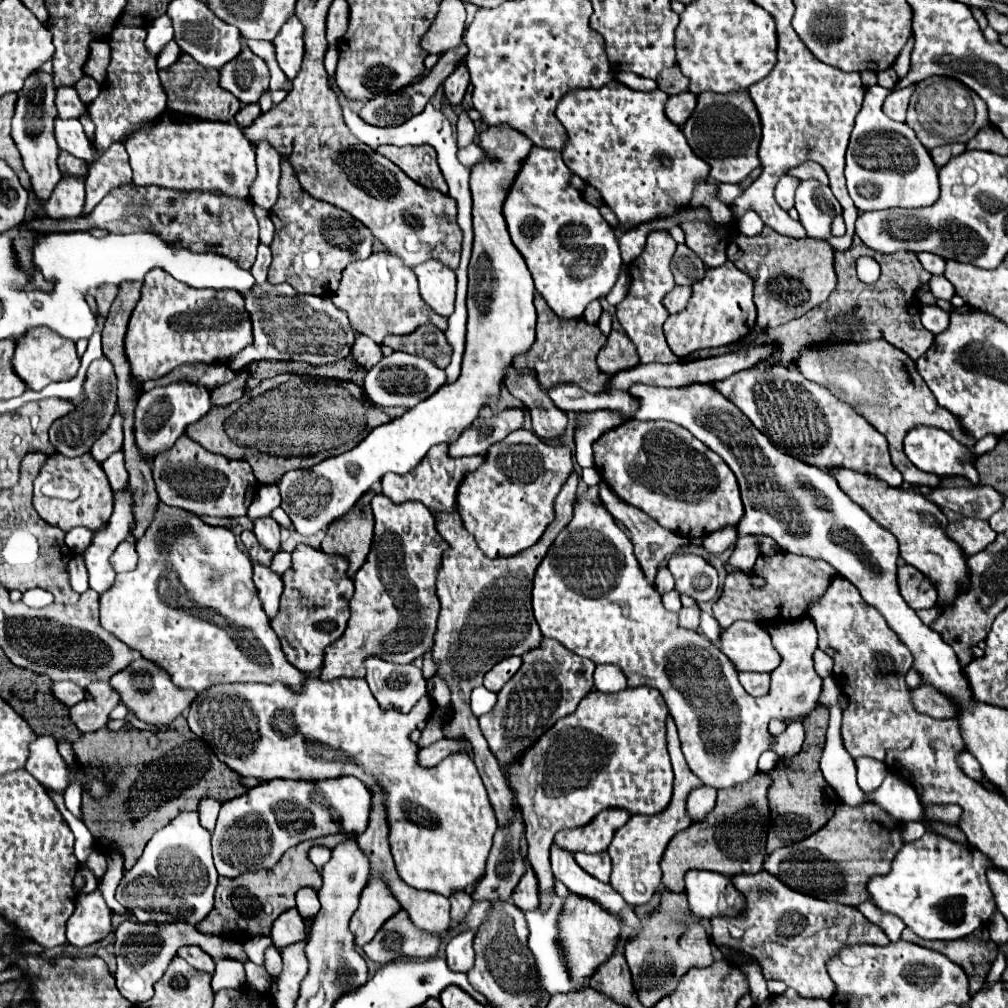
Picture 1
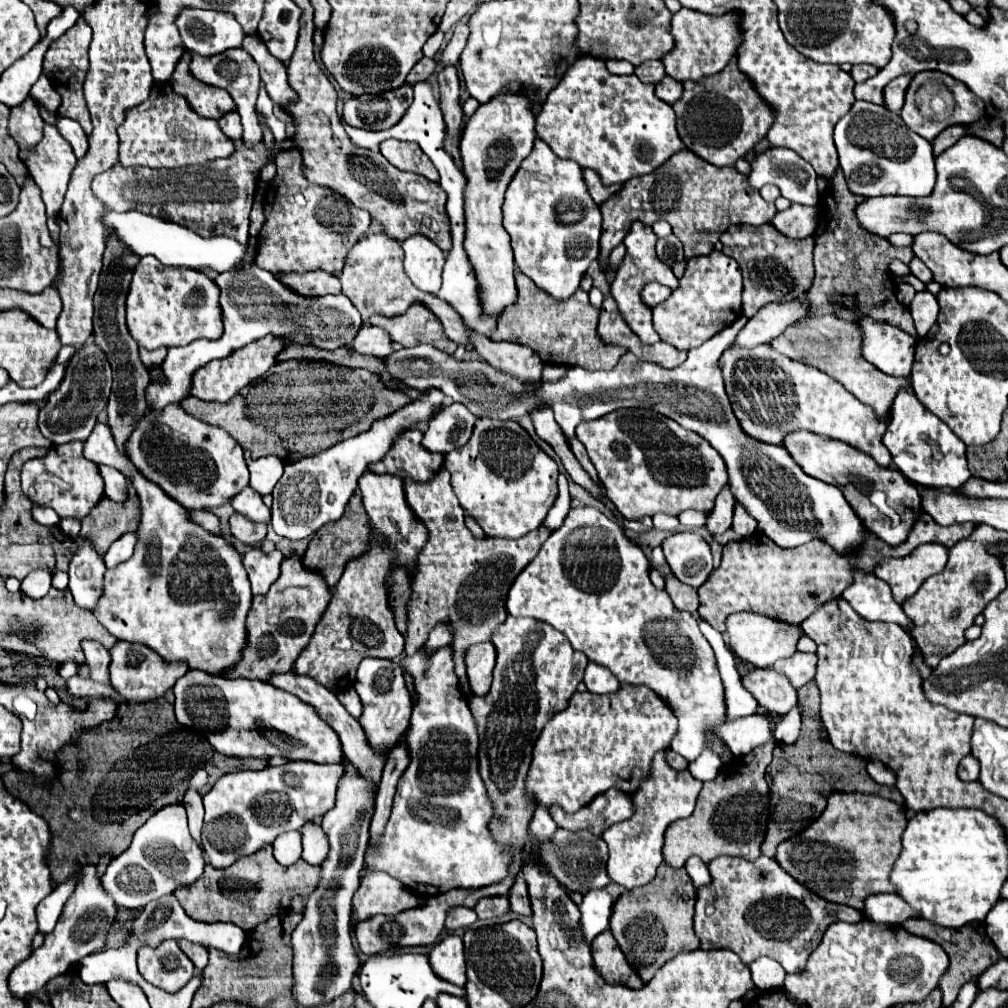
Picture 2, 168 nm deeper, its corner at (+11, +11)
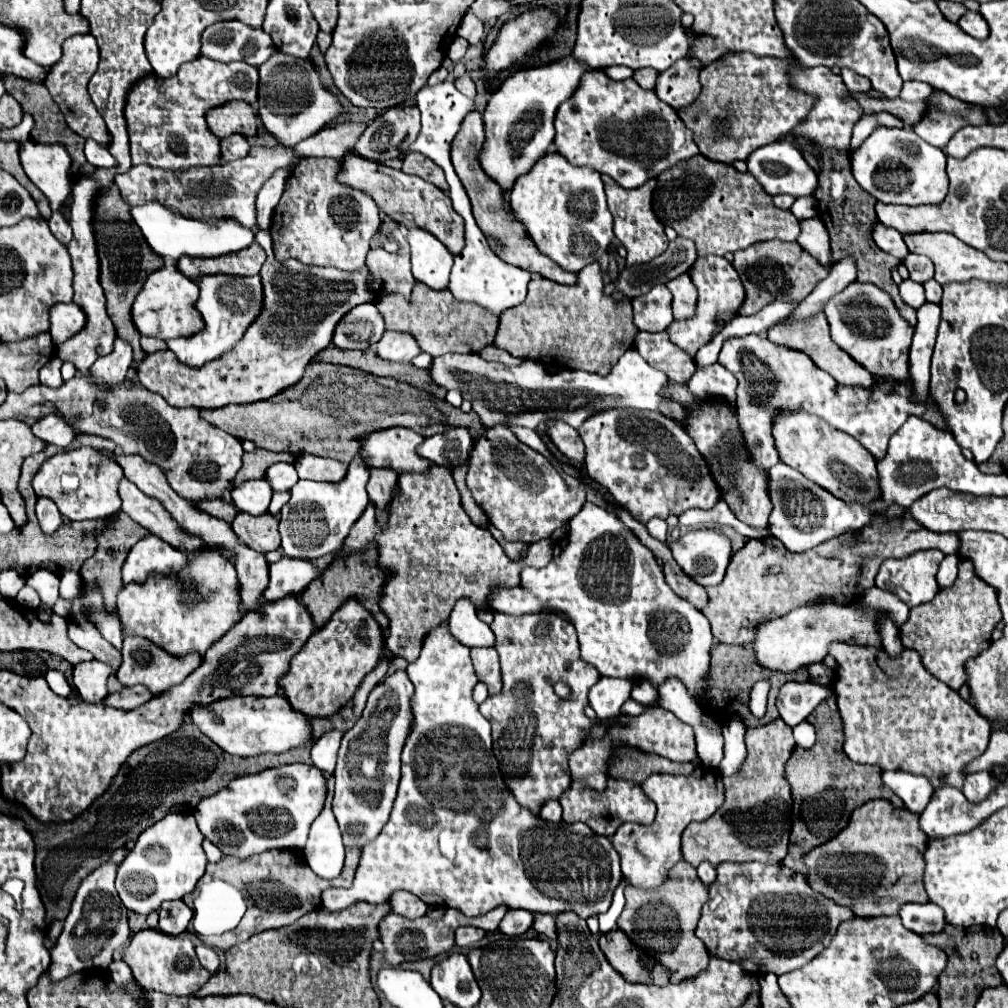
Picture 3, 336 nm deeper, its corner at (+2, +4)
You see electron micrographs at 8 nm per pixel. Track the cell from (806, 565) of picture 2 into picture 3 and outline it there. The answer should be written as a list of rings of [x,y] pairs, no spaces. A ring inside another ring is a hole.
[[[875,518],[859,532],[847,532],[831,538],[813,550],[793,554],[783,544],[767,536],[765,540],[749,540],[733,554],[727,574],[721,584],[707,588],[709,604],[701,610],[711,622],[713,636],[725,644],[749,644],[755,640],[755,628],[771,618],[785,616],[797,606],[815,602],[817,596],[833,596],[839,602],[873,588],[881,562],[887,558],[905,558],[917,550],[937,548],[945,554],[955,554],[959,548],[957,534],[927,532],[911,518],[883,520]]]

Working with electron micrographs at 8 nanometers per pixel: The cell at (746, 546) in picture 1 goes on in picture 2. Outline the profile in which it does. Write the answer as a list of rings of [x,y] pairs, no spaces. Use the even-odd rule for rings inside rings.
[[[736,505],[736,509],[734,509],[732,531],[734,531],[740,539],[748,539],[750,535],[756,533],[756,521],[748,517],[748,513],[742,509],[742,505]]]

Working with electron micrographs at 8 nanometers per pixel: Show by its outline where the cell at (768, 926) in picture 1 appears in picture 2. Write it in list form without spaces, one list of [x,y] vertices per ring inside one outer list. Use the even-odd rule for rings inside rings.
[[[764,855],[756,861],[746,861],[742,857],[716,857],[708,863],[708,869],[712,885],[698,889],[694,915],[694,931],[702,941],[700,947],[734,951],[746,965],[766,955],[776,959],[786,973],[800,973],[830,923],[860,923],[864,919],[858,909],[830,903],[814,895],[810,889],[794,881],[794,877],[790,877],[774,859]],[[708,905],[714,907],[710,915],[706,913]],[[766,933],[792,933],[792,937],[778,939],[766,937]]]

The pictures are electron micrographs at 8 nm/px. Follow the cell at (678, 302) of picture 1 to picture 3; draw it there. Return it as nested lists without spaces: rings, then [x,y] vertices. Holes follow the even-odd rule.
[[[665,284],[653,286],[647,294],[633,298],[631,304],[633,304],[633,324],[639,330],[663,332],[673,322],[671,292]]]

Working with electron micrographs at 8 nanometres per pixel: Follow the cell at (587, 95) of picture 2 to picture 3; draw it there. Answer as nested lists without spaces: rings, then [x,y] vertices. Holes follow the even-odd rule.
[[[601,70],[587,72],[571,100],[559,106],[555,130],[559,154],[575,166],[591,166],[599,174],[611,176],[623,188],[639,188],[647,180],[657,178],[663,170],[699,152],[691,130],[685,128],[677,112],[661,102],[655,92],[639,88],[633,78],[615,82]],[[639,126],[641,130],[637,130]]]

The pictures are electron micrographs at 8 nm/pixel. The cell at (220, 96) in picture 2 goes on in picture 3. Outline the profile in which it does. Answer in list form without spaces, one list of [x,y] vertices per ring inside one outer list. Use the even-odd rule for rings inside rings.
[[[227,102],[207,114],[207,124],[217,138],[241,134],[245,138],[257,134],[257,116],[247,102]]]

